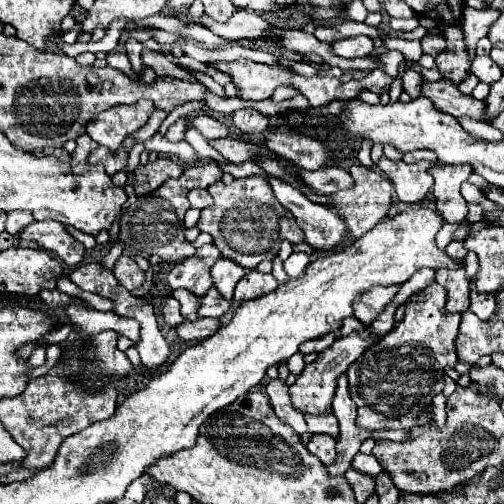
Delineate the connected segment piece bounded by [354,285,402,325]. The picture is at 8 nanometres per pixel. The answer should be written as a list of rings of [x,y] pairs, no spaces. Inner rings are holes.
[[[390,285],[390,287],[374,287],[374,291],[362,295],[358,303],[354,303],[354,317],[362,323],[370,325],[384,309],[386,305],[396,297],[402,285]]]

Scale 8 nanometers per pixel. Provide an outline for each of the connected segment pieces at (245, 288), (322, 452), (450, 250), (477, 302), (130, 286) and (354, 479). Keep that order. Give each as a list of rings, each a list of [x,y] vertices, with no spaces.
[[[246,271],[246,275],[238,281],[234,299],[236,301],[246,301],[246,299],[256,299],[262,297],[270,291],[274,291],[280,283],[272,277],[272,273],[258,273],[258,271]]]
[[[312,435],[310,443],[306,445],[308,451],[312,455],[316,455],[324,465],[330,465],[334,463],[334,457],[336,457],[336,451],[334,451],[334,439],[330,435]]]
[[[455,241],[450,242],[450,244],[446,247],[445,251],[449,257],[452,259],[462,259],[464,260],[467,255],[467,250],[463,245],[464,241],[458,241],[455,245]]]
[[[474,279],[470,281],[470,309],[480,317],[480,319],[490,319],[490,315],[496,309],[496,299],[490,293],[480,293],[476,289]]]
[[[124,255],[118,257],[112,273],[114,273],[114,277],[116,277],[128,291],[140,289],[140,287],[146,283],[144,271],[140,271],[138,265],[136,265],[130,257],[124,257]]]
[[[350,467],[350,471],[346,471],[346,479],[350,481],[350,487],[354,489],[354,495],[358,499],[358,503],[364,503],[376,489],[376,479],[370,475],[364,475],[356,469]]]

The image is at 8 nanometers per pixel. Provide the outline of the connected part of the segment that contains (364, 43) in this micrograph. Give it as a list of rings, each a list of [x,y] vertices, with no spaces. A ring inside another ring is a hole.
[[[356,35],[356,37],[348,37],[348,39],[342,39],[342,41],[336,41],[332,43],[332,49],[336,55],[340,57],[366,57],[374,51],[374,41],[366,35]]]

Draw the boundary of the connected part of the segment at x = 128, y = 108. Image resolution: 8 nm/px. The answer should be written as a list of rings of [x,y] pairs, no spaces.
[[[140,99],[134,105],[116,105],[94,115],[94,119],[86,125],[86,133],[96,143],[116,153],[122,141],[142,129],[154,111],[156,107],[150,99]]]

